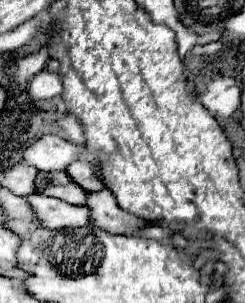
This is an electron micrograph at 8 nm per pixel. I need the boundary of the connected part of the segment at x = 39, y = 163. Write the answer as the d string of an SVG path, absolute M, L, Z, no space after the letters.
M43 135L23 151L21 161L39 171L63 171L69 165L69 161L77 161L77 155L77 145L57 135Z

